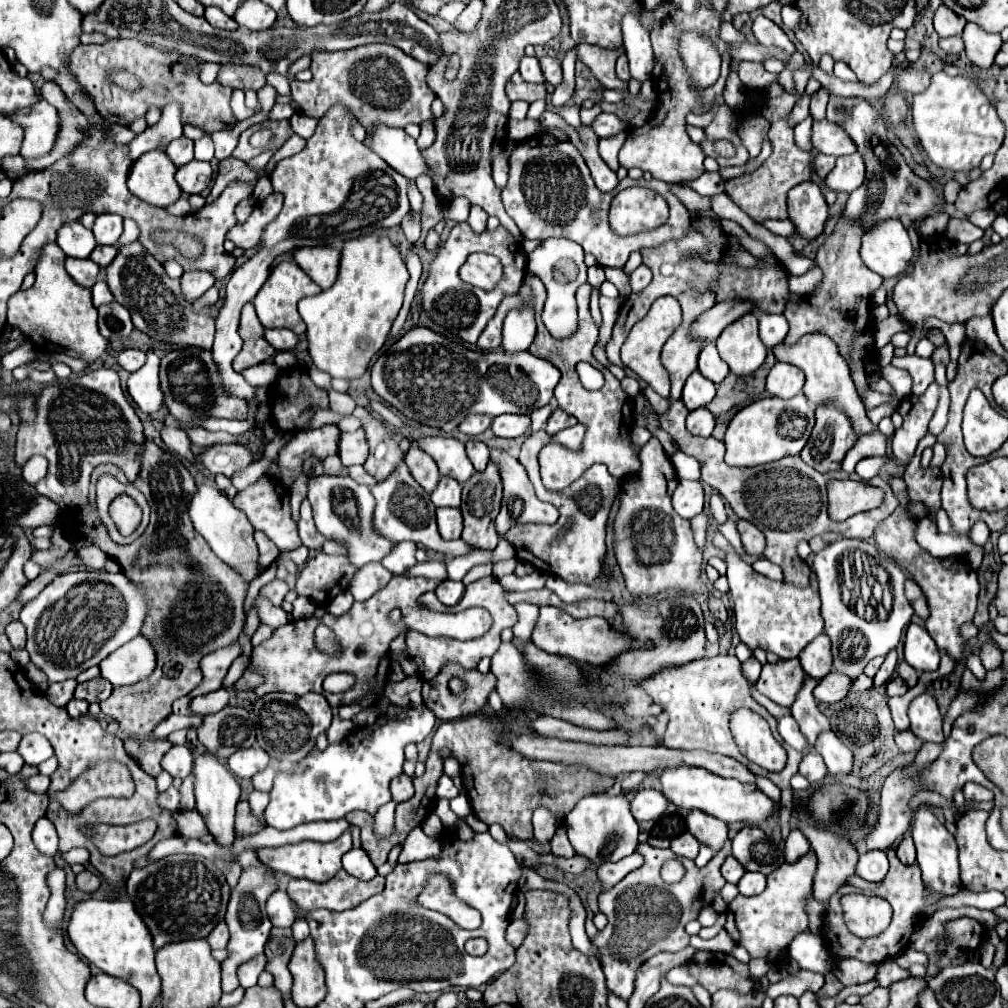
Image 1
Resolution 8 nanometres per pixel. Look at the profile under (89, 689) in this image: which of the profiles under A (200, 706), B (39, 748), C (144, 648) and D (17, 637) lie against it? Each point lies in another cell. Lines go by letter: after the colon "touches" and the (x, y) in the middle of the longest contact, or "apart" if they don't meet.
A: apart
B: apart
C: touches (107, 680)
D: apart

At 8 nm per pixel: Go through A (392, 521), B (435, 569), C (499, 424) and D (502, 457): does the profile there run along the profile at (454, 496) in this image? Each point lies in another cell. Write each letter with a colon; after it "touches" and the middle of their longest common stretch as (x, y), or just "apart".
A: touches (431, 501)
B: apart
C: apart
D: apart

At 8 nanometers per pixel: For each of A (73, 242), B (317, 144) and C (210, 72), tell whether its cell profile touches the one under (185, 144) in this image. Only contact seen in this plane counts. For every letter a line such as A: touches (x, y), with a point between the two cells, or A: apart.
A: apart
B: apart
C: apart

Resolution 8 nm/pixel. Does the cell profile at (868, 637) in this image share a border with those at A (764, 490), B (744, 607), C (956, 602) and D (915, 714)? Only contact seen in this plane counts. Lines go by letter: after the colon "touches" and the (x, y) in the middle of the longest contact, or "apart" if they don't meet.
A: touches (858, 539)
B: touches (820, 611)
C: touches (891, 558)
D: apart

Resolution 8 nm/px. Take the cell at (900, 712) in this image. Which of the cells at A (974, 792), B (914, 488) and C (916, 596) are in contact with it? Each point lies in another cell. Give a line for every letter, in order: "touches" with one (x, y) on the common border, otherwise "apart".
A: apart
B: apart
C: apart

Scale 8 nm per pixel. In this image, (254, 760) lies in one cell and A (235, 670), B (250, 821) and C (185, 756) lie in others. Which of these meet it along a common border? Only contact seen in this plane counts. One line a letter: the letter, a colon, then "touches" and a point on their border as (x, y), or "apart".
A: apart
B: apart
C: apart

